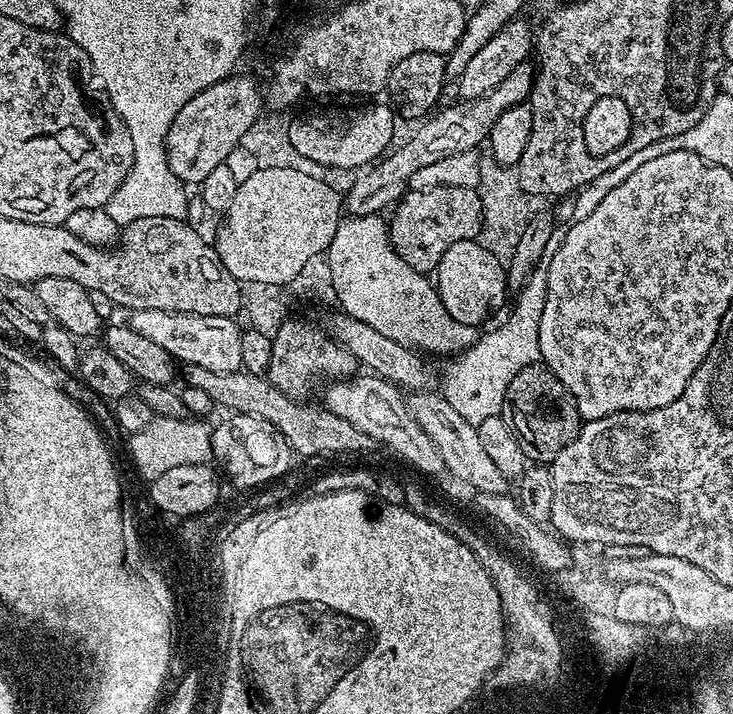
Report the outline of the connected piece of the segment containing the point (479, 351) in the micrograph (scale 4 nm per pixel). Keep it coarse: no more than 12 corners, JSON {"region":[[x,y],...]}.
{"region":[[538,332],[477,335],[443,361],[439,395],[466,422],[504,411]]}

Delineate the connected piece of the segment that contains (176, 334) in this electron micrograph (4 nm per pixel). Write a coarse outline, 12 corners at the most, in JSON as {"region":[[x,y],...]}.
{"region":[[137,308],[130,326],[181,365],[241,371],[231,316]]}

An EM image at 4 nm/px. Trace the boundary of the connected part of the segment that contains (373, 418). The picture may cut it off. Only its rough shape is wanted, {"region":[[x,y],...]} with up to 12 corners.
{"region":[[373,374],[327,385],[323,407],[412,468],[445,471],[401,389]]}

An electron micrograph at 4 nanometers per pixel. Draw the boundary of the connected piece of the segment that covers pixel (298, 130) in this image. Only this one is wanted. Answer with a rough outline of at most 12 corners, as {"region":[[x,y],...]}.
{"region":[[384,102],[296,120],[286,135],[302,158],[363,169],[393,143]]}

